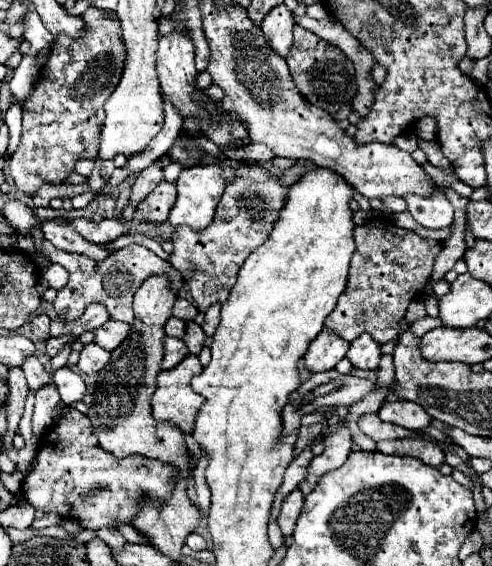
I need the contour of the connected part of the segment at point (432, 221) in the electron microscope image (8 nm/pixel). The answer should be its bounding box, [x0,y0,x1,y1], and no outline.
[403,188,453,230]

